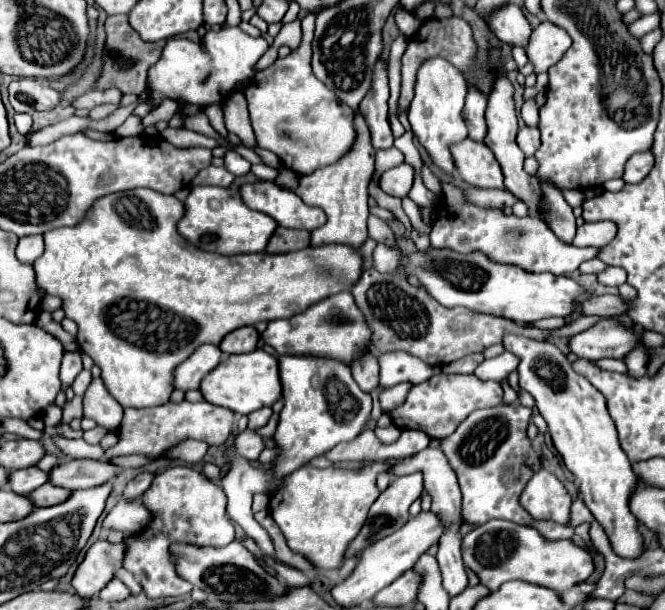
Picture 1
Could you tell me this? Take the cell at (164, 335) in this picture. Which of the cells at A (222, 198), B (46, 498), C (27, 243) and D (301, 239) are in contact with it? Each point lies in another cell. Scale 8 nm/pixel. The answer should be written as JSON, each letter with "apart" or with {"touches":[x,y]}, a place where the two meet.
{"A":{"touches":[205,249]},"B":"apart","C":{"touches":[43,249]},"D":{"touches":[287,251]}}

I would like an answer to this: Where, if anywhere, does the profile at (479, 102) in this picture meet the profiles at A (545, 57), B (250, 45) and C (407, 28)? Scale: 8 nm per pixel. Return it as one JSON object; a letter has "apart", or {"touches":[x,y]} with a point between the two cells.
{"A":"apart","B":"apart","C":"apart"}

